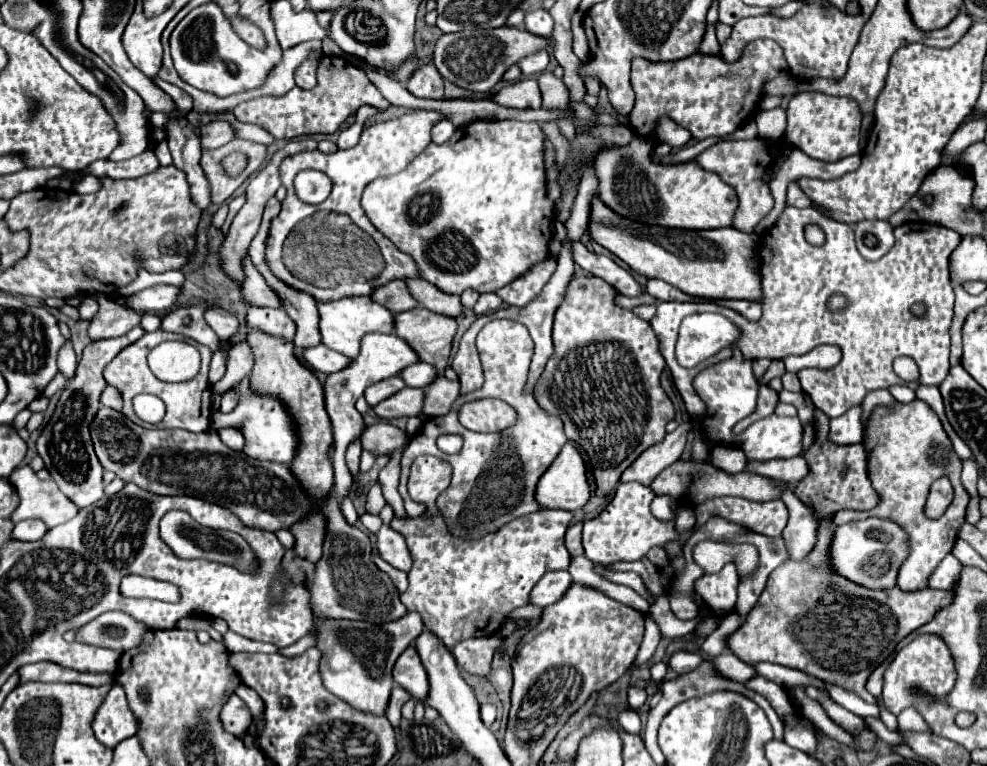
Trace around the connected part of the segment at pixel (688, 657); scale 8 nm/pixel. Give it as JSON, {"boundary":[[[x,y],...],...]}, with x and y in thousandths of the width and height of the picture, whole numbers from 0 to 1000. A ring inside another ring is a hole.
{"boundary":[[[686,851],[686,854],[680,856],[678,869],[686,880],[698,880],[698,877],[706,875],[710,869],[710,864],[712,864],[710,854],[704,854],[704,851]]]}

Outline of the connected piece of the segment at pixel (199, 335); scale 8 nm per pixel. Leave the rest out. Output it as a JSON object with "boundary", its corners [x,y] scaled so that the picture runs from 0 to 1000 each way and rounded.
{"boundary":[[[204,394],[204,397],[191,399],[191,402],[179,402],[165,415],[163,428],[169,433],[177,433],[177,436],[185,436],[189,441],[196,441],[198,446],[208,449],[214,460],[220,460],[222,441],[218,435],[212,435],[212,426],[206,415],[206,407],[212,399],[214,399],[212,394]]]}

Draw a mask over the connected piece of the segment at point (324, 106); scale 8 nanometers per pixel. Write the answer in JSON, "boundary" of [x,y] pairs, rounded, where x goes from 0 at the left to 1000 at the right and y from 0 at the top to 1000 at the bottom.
{"boundary":[[[327,73],[323,78],[321,102],[323,102],[321,112],[313,117],[299,112],[295,120],[291,120],[285,128],[277,128],[277,125],[258,128],[258,131],[242,136],[236,144],[236,149],[244,159],[252,159],[252,162],[260,162],[268,167],[281,183],[295,183],[301,178],[339,175],[370,136],[380,138],[384,144],[394,141],[394,133],[388,128],[382,112],[370,99],[370,94],[345,73]]]}

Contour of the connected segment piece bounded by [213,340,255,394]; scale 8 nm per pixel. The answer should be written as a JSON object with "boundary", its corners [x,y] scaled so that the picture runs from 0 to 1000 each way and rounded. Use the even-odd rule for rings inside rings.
{"boundary":[[[250,444],[238,446],[230,465],[230,486],[228,491],[216,501],[216,512],[228,514],[238,504],[238,499],[244,499],[254,488],[254,478],[258,475],[258,465],[254,462],[254,452]]]}

